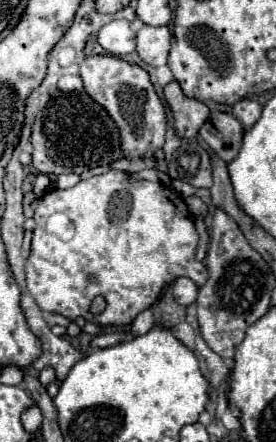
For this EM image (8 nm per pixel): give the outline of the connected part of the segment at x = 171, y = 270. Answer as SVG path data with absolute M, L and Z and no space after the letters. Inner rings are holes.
M109 171L105 175L91 177L87 181L79 181L71 189L53 189L47 191L35 209L37 227L33 231L31 255L25 258L27 271L27 289L35 303L49 313L59 313L67 319L85 317L87 321L101 325L129 325L137 313L149 309L161 289L173 283L177 277L189 277L197 287L203 287L207 281L207 267L195 261L195 249L199 235L195 231L195 223L185 201L163 183L149 183L141 179L131 179L125 171ZM55 213L65 213L73 225L73 237L63 239L55 233L47 231L47 219ZM101 295L107 301L103 313L93 315L89 311L91 301Z

